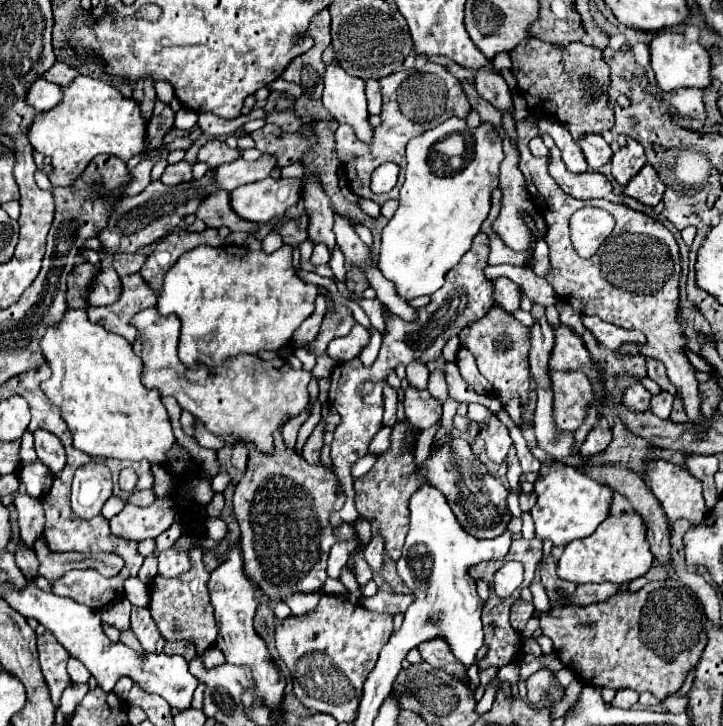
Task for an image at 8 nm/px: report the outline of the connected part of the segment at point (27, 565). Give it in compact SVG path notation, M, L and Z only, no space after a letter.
M23 542L17 544L15 548L15 562L21 568L21 572L31 580L33 576L37 576L37 556L33 552L33 548L25 546Z

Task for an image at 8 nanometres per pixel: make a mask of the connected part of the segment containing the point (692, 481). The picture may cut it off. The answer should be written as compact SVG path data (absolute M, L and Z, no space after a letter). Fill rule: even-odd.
M655 460L649 464L647 480L669 522L675 522L677 518L694 518L694 524L699 524L705 517L707 508L701 496L701 480L687 468L667 460Z

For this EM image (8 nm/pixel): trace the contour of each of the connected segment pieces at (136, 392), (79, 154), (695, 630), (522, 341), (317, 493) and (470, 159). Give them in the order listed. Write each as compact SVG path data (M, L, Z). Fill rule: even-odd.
M67 308L65 314L63 314L63 318L61 318L61 322L59 322L57 326L49 326L49 328L47 328L45 336L39 340L39 346L41 346L41 354L43 354L45 362L47 362L49 368L51 368L51 378L41 384L41 390L45 392L45 396L47 396L53 404L57 404L57 406L61 408L61 412L63 412L63 416L65 416L65 422L67 422L71 434L73 434L73 446L75 446L77 450L81 450L81 452L85 452L85 454L89 454L89 456L105 456L105 458L117 458L117 460L143 460L143 458L147 458L149 462L157 462L157 464L161 464L161 462L165 460L165 452L175 444L175 436L173 436L173 428L171 428L169 414L167 414L165 406L161 404L159 392L157 392L157 390L145 390L145 386L141 384L141 378L139 378L141 358L137 358L137 356L133 354L131 344L129 344L123 336L111 334L111 332L107 332L105 328L101 328L99 324L91 324L89 318L87 318L87 310L85 310L85 308L77 308L77 310Z
M77 76L61 90L61 102L51 110L37 114L27 128L31 146L41 154L51 156L49 180L53 186L71 188L97 154L111 154L127 162L143 152L145 120L135 100L123 98L117 88L89 76Z
M671 578L647 582L635 594L621 592L589 606L551 606L549 612L533 610L533 616L539 618L543 634L553 640L557 658L575 670L583 684L651 692L657 700L681 688L707 646L707 616L697 594Z
M493 306L481 320L469 324L459 332L461 344L471 350L477 360L479 372L493 384L497 398L505 404L509 398L519 394L523 402L527 400L529 390L529 328L517 322L503 308Z
M275 430L271 454L263 454L255 446L249 446L247 470L235 488L233 506L237 522L241 526L241 552L245 560L245 572L271 600L281 600L295 592L315 592L323 586L323 582L327 580L325 560L329 558L331 546L341 536L349 536L349 528L341 528L341 532L337 532L329 524L331 512L341 508L341 492L337 488L333 470L327 470L323 464L309 466L301 454L289 450L283 444L281 432Z
M455 116L409 142L407 178L401 188L399 208L383 228L377 258L377 268L395 284L395 290L403 300L439 290L445 282L445 274L471 248L473 236L489 214L491 192L499 186L501 162L503 148L497 132L493 134L489 124L469 128L465 120L457 120ZM451 134L461 134L467 140L467 150L463 154L465 168L447 176L447 168L439 168L439 152L435 152L435 144Z

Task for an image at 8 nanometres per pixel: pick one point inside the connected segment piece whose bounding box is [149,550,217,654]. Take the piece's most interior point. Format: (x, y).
(181, 607)

